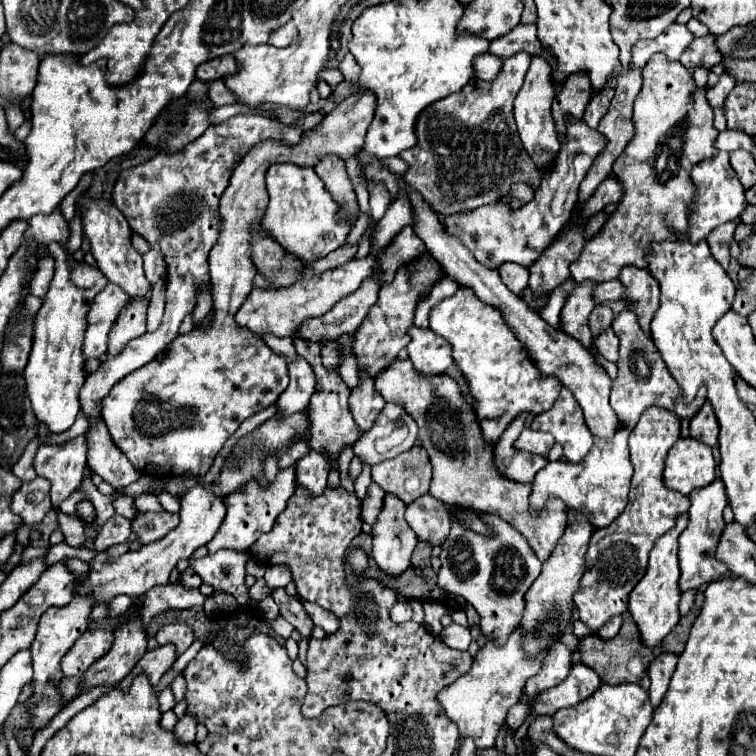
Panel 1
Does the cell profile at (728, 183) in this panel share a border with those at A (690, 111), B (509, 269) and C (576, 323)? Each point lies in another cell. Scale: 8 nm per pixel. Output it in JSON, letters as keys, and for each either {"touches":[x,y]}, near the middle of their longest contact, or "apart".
{"A":{"touches":[695,192]},"B":"apart","C":"apart"}

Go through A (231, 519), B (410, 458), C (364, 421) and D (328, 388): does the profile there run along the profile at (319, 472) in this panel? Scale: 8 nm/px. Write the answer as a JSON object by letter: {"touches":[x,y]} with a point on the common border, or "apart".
{"A":{"touches":[295,473]},"B":"apart","C":"apart","D":{"touches":[324,454]}}

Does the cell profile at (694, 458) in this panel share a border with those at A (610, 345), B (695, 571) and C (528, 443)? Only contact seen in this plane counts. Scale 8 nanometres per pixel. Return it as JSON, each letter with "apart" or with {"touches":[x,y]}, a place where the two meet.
{"A":"apart","B":{"touches":[704,485]},"C":"apart"}

